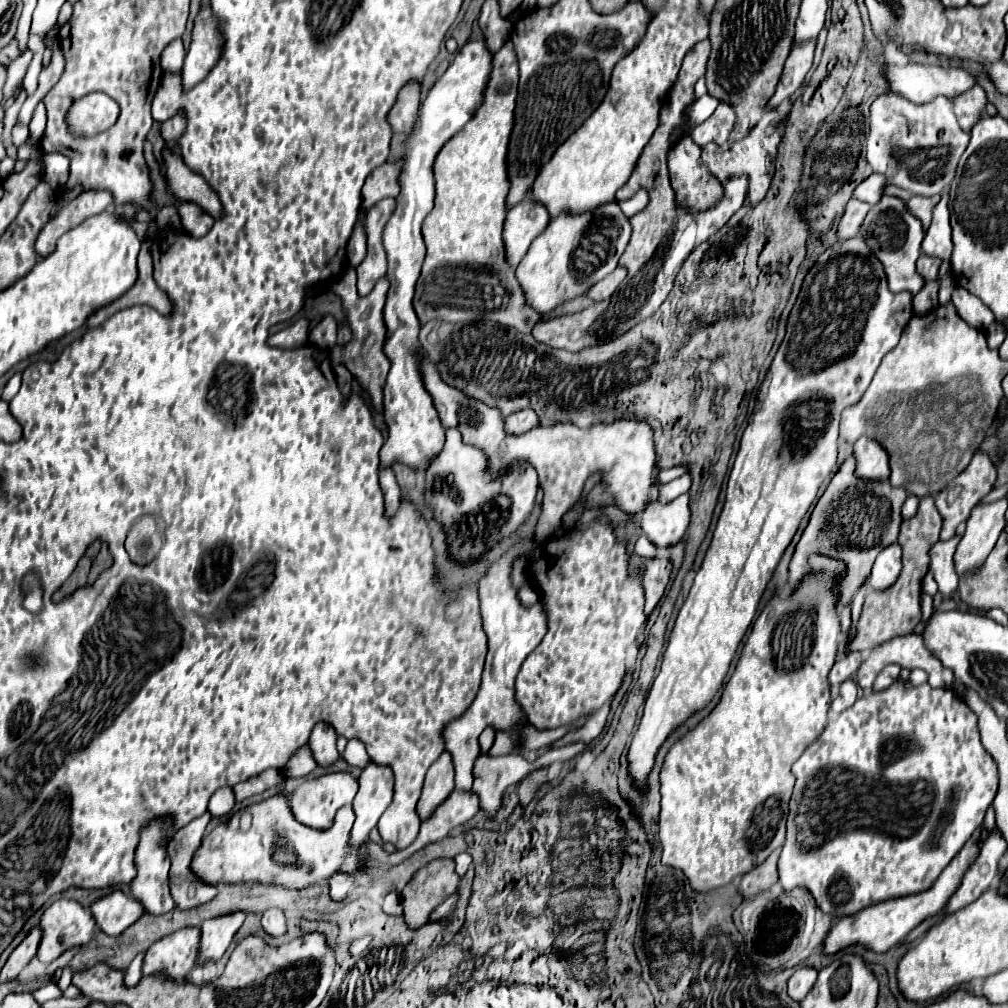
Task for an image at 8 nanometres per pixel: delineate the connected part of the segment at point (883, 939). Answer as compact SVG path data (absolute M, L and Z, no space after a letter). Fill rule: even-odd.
M973 832L971 840L965 842L965 848L961 848L961 852L949 862L949 868L945 868L945 872L941 872L941 876L937 878L933 888L929 888L929 892L919 892L917 896L905 896L905 900L885 900L885 904L871 904L869 908L863 908L861 912L857 912L853 916L843 916L831 928L829 936L825 938L825 942L823 942L825 952L835 954L837 950L847 948L851 944L863 944L875 952L887 952L889 948L893 948L895 944L905 940L905 936L913 928L917 928L925 918L931 918L945 908L945 904L957 890L957 884L961 884L961 874L965 874L969 870L969 864L973 864L973 860L977 860L977 852L981 852L979 844L981 844L981 834Z

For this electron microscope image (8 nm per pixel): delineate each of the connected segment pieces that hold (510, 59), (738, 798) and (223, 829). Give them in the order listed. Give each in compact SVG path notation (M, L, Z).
M511 42L493 54L489 86L481 108L435 158L435 206L423 220L427 256L417 280L413 308L421 324L429 320L473 322L495 320L519 332L531 332L539 314L525 308L523 292L515 280L515 268L505 260L501 230L505 220L505 196L509 190L505 154L513 128L517 98L517 58Z
M821 554L809 556L809 566L815 572L809 572L791 594L781 596L779 592L775 592L771 596L771 600L763 606L761 614L753 622L751 634L747 638L747 644L741 650L741 656L739 656L737 666L735 666L735 672L729 678L729 682L725 684L725 688L723 688L721 700L711 710L711 714L707 714L683 738L679 738L671 746L667 756L665 756L665 762L663 762L663 768L661 768L661 794L663 794L663 798L661 798L661 818L659 818L659 838L661 838L661 846L663 846L663 864L683 870L683 874L691 882L691 888L697 890L697 892L707 892L707 890L713 890L713 888L729 884L735 876L753 870L775 848L783 846L785 832L787 832L789 800L791 800L791 792L793 792L793 784L795 784L795 776L791 774L791 764L825 730L827 710L829 710L829 704L831 704L831 692L829 692L827 674L829 674L829 670L831 670L831 666L835 662L837 644L839 644L839 632L841 632L841 624L839 624L839 582L845 576L847 566L845 566L845 562L841 562L837 558L821 556Z
M275 794L255 806L249 806L249 814L251 814L251 826L247 830L241 830L241 824L239 824L241 814L237 812L227 822L219 824L195 852L191 868L207 884L243 882L245 880L245 882L277 882L287 888L303 888L307 884L327 880L335 870L355 872L361 866L361 860L363 860L361 850L349 850L349 846L347 846L349 830L355 820L351 804L343 806L337 811L335 824L329 830L317 830L317 828L309 828L309 826L303 826L301 822L297 822L289 808L289 796L285 796L285 794Z

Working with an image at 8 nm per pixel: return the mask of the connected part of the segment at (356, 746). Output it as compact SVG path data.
M357 738L349 740L347 742L347 748L343 752L343 758L351 764L351 766L359 766L359 768L365 768L371 760L369 760L369 754L367 754L367 748Z

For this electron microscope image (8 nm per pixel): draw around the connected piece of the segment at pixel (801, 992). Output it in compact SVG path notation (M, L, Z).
M801 966L789 978L789 996L793 1000L801 1002L807 996L807 992L813 988L815 980L817 980L817 970L813 966Z

